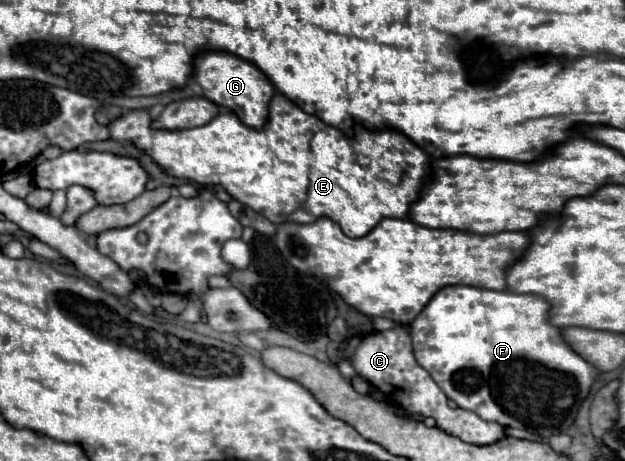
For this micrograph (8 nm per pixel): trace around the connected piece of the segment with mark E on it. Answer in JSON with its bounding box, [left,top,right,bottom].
[107,92,429,238]

